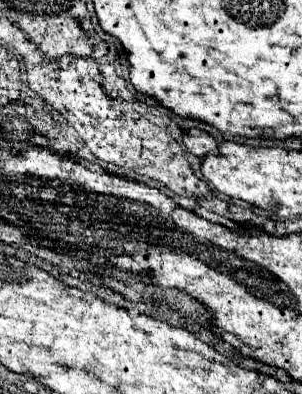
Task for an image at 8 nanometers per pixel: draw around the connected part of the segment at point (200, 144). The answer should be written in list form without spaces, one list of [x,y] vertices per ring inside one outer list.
[[[188,129],[188,131],[184,133],[182,143],[184,143],[184,147],[186,147],[192,155],[198,155],[198,157],[206,157],[206,155],[210,155],[210,153],[214,153],[214,155],[220,153],[216,139],[214,139],[210,133],[202,131],[202,129]]]

